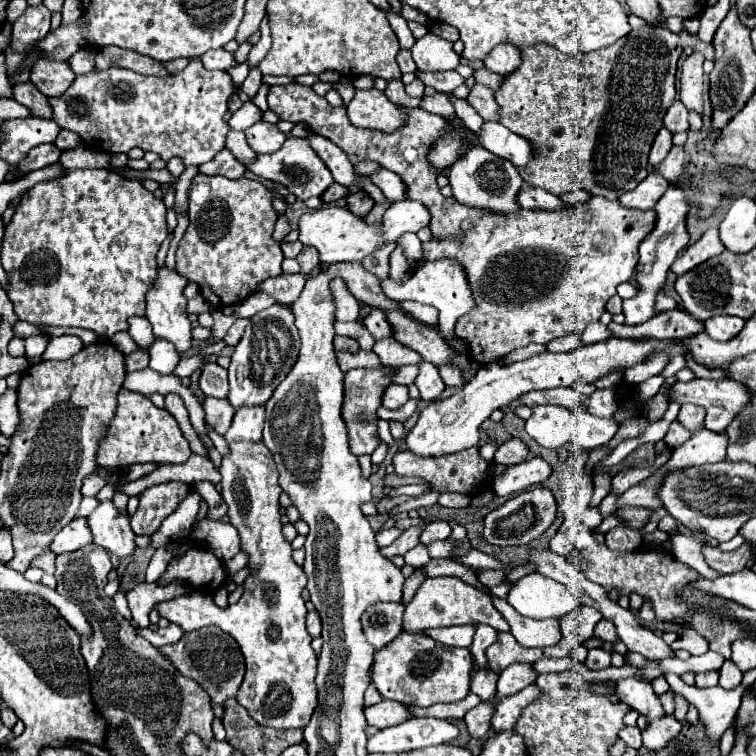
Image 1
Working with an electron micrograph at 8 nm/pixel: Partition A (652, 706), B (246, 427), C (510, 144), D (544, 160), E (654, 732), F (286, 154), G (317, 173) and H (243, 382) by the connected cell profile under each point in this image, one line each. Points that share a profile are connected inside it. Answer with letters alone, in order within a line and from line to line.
A
B
C
D
E
F G
H

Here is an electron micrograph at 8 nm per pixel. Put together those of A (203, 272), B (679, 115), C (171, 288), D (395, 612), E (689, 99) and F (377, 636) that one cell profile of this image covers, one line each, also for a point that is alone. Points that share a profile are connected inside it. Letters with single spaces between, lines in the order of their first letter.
A
B
C
D F
E

